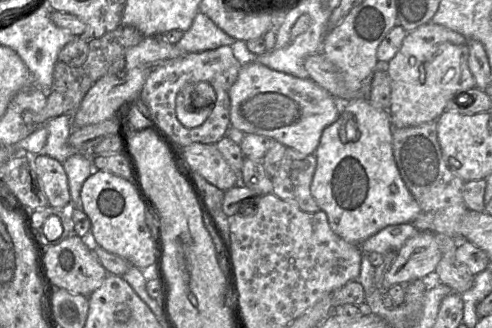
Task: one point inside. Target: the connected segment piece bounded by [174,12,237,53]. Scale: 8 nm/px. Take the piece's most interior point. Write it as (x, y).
(204, 34)

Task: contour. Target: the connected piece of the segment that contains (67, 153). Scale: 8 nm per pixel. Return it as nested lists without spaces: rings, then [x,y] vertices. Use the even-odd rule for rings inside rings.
[[[62,114],[54,117],[47,122],[46,127],[48,138],[42,153],[63,164],[71,155],[77,153],[69,141],[73,130],[73,115]]]

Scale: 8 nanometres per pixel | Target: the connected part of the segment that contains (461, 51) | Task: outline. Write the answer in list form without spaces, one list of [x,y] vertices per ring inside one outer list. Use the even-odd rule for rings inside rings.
[[[430,22],[407,32],[399,51],[386,64],[391,83],[391,104],[388,112],[393,128],[417,126],[436,121],[446,110],[447,102],[455,93],[474,88],[476,82],[469,70],[468,58],[468,40],[444,26]]]

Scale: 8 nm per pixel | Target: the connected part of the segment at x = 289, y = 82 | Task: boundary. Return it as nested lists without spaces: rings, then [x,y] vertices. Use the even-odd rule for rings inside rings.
[[[256,60],[242,64],[237,80],[229,90],[229,97],[230,126],[241,130],[245,134],[252,133],[270,137],[303,154],[315,153],[323,130],[332,124],[340,113],[339,101],[310,78],[302,79],[273,70]]]

